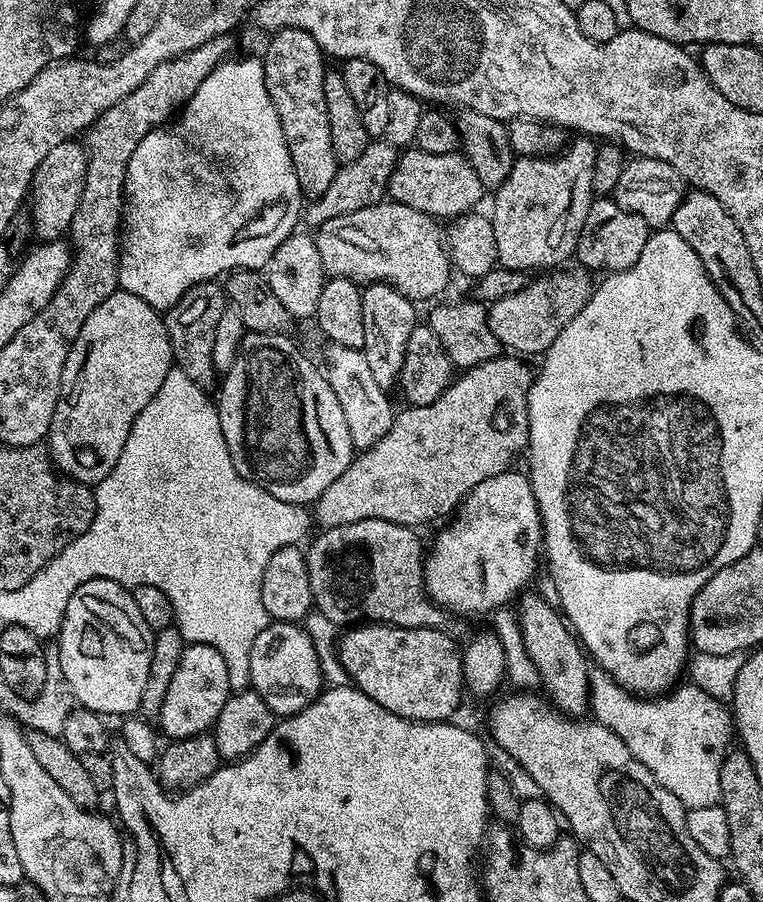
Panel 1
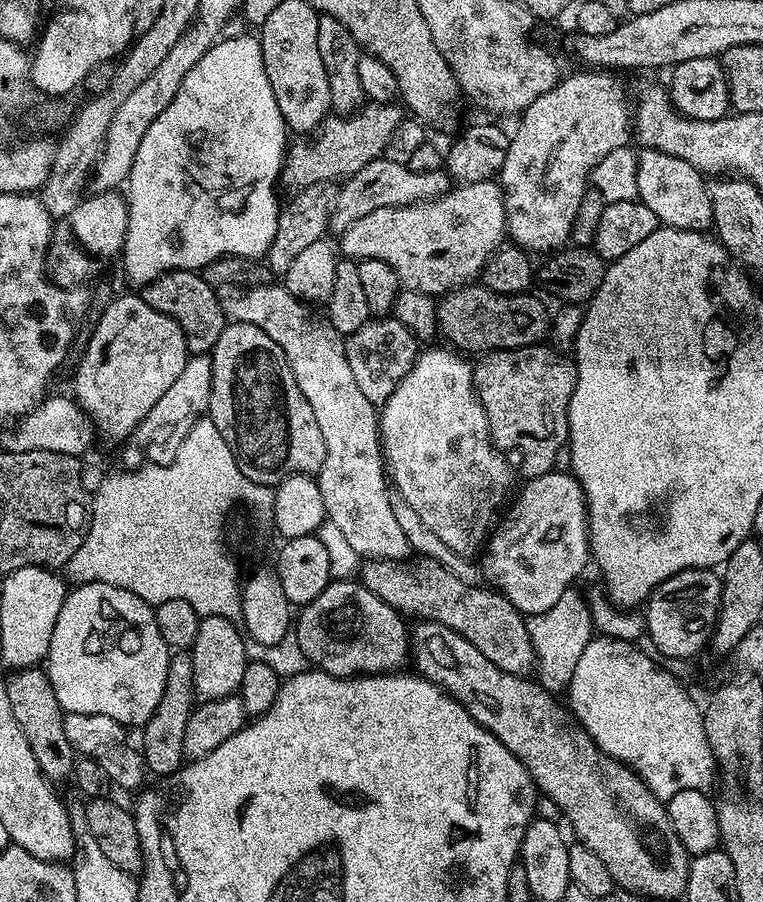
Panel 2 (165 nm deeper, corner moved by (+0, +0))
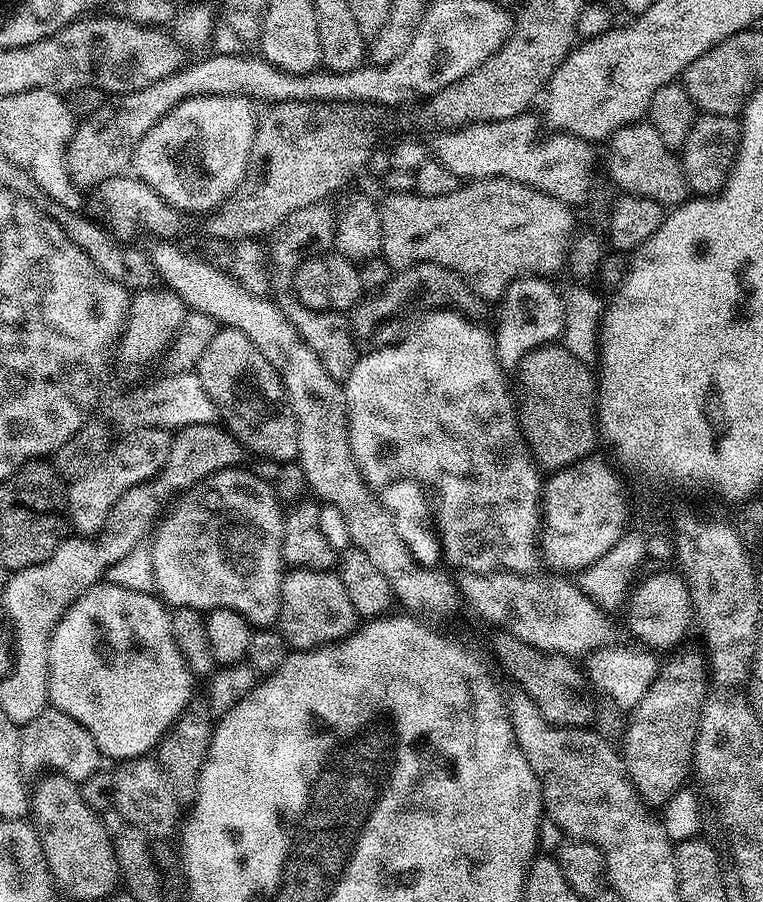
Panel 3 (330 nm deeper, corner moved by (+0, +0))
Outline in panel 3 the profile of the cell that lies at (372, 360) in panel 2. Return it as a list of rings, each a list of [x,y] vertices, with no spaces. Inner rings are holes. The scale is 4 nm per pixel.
[[[321,202],[314,206],[302,206],[302,210],[294,210],[290,218],[276,229],[271,237],[270,244],[270,272],[274,277],[274,288],[284,292],[278,296],[278,303],[288,315],[288,320],[298,330],[298,334],[318,354],[322,366],[335,380],[345,381],[358,359],[358,341],[352,331],[351,323],[347,319],[341,318],[336,314],[329,314],[327,311],[315,312],[307,309],[302,302],[296,300],[293,293],[289,291],[295,270],[298,265],[312,257],[323,257],[333,251],[336,243],[336,222],[337,213],[328,209],[327,203]],[[332,315],[332,316],[330,316]],[[340,319],[340,320],[339,320]]]

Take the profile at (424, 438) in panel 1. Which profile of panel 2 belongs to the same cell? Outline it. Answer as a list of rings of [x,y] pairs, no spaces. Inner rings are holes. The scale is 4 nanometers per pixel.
[[[541,342],[539,344],[531,344],[530,346],[522,346],[521,348],[497,348],[494,352],[485,352],[479,357],[480,361],[475,361],[472,370],[472,381],[476,387],[476,391],[480,397],[480,405],[484,407],[484,413],[488,419],[488,426],[492,443],[497,448],[503,450],[505,453],[517,452],[520,455],[520,460],[524,463],[525,477],[531,478],[533,476],[541,476],[547,472],[553,471],[557,467],[556,455],[559,452],[565,451],[568,442],[568,406],[570,398],[574,394],[574,386],[576,385],[576,365],[571,359],[568,360],[563,356],[563,351],[557,350],[555,347],[547,348],[547,343]]]

